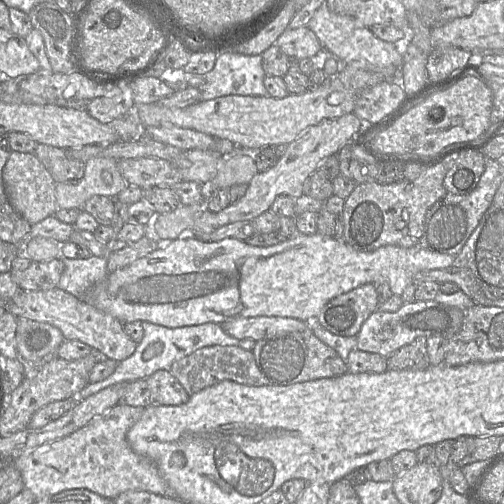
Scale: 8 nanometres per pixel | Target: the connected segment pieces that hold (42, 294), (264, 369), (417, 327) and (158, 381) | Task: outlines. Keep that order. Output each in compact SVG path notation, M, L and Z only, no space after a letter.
M58 287L49 290L19 290L8 302L8 311L17 318L27 318L37 322L48 323L58 328L65 339L79 340L94 349L101 357L120 362L130 357L137 348L125 332L125 324L113 316L97 309L88 300L81 299Z
M308 325L300 331L281 332L258 340L252 352L258 368L273 385L291 385L348 372L347 361L317 338Z
M435 300L404 303L399 310L386 312L377 309L362 324L357 334L357 349L387 357L419 336L442 335L449 339L463 321L465 310Z
M158 370L147 379L153 404L181 405L190 395L170 370Z

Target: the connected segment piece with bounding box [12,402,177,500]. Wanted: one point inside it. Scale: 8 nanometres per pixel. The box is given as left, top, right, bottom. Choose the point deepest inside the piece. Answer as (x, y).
(97, 457)

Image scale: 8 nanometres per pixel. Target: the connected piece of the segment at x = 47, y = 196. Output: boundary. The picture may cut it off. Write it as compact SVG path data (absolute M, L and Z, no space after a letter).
M10 152L2 171L2 180L9 203L29 224L35 225L57 212L56 182L33 153Z

